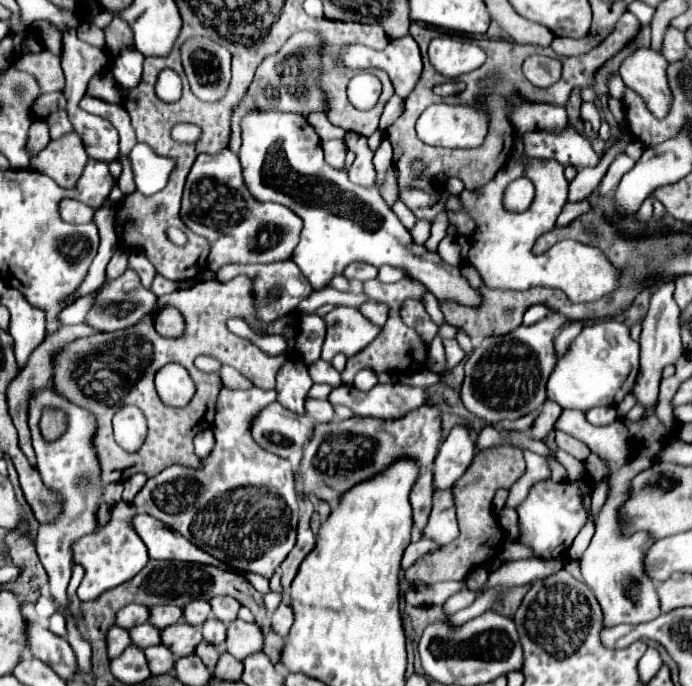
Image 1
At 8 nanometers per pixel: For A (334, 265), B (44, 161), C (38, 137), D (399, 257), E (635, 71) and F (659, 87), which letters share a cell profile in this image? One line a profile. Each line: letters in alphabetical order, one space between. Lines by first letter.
A D
B
C
E F

